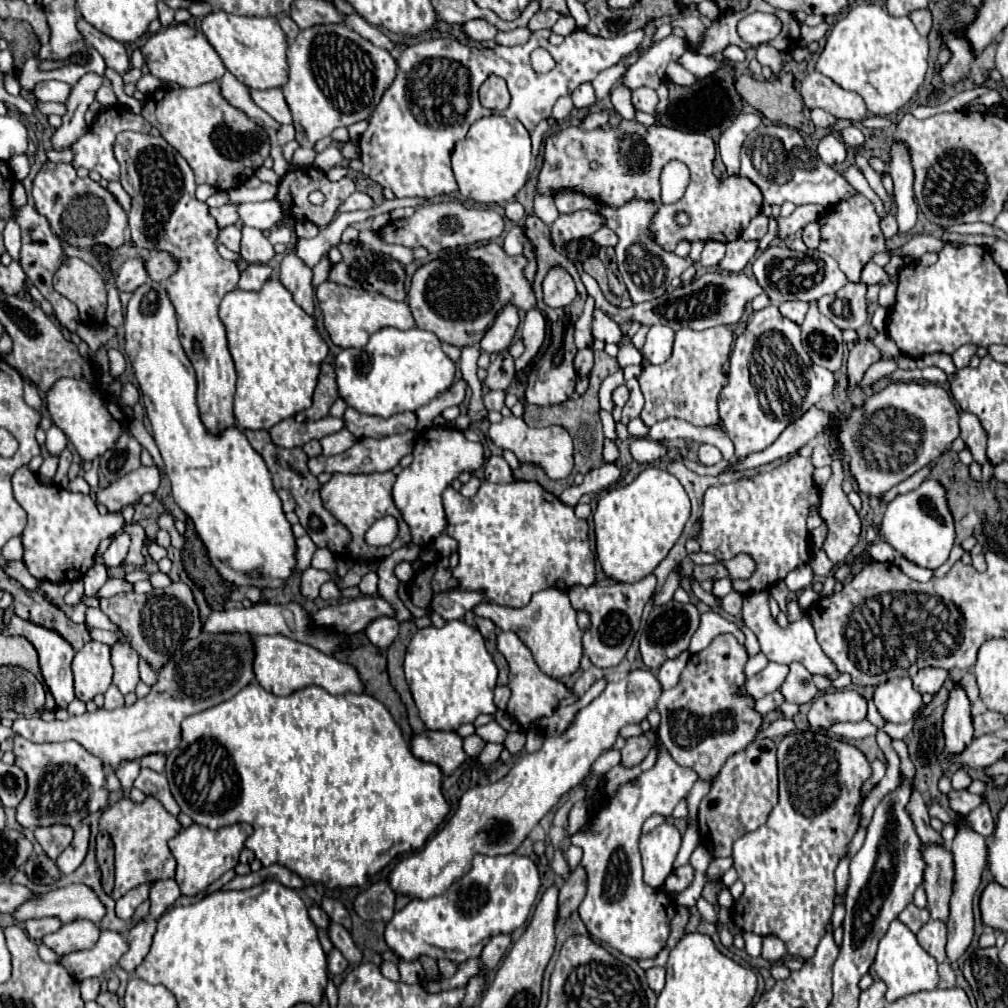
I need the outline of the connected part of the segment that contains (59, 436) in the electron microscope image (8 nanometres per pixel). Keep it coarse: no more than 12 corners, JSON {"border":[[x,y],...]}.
{"border":[[53,424],[47,430],[49,454],[59,456],[67,446],[65,432]]}

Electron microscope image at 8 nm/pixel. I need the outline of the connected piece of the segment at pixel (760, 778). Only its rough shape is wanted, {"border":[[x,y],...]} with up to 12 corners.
{"border":[[775,742],[729,756],[697,818],[701,844],[731,856],[777,804]]}

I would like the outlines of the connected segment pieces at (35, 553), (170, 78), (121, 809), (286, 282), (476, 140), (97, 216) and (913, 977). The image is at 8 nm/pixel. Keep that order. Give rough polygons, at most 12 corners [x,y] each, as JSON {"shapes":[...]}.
{"shapes":[[[13,474],[27,512],[23,562],[39,580],[81,578],[123,528],[91,496]],[[161,28],[141,52],[153,76],[179,86],[227,70],[205,34]],[[153,796],[119,798],[99,826],[115,846],[119,900],[175,876],[181,824]],[[285,254],[279,280],[295,302],[313,314],[311,268]],[[477,120],[451,154],[465,198],[503,204],[525,186],[519,120]],[[47,160],[33,178],[37,212],[63,244],[127,240],[107,188]],[[893,920],[873,970],[889,1002],[939,986],[937,960]]]}

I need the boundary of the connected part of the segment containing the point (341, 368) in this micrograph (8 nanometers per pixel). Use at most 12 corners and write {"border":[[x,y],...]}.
{"border":[[381,328],[335,358],[363,414],[415,412],[455,380],[433,332]]}

